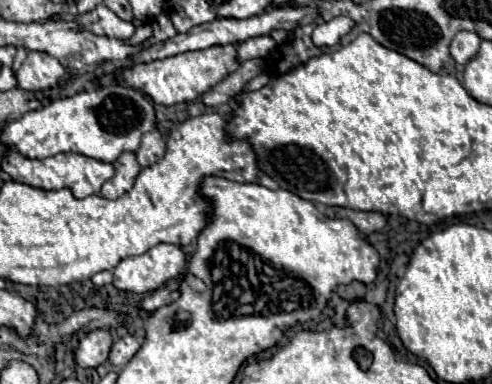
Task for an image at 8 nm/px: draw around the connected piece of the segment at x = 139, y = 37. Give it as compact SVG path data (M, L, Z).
M141 24L141 26L137 26L135 34L133 34L129 40L125 40L125 42L127 42L127 44L133 44L133 46L139 46L139 44L143 44L145 40L149 40L151 36L153 36L151 26L149 26L149 24Z

